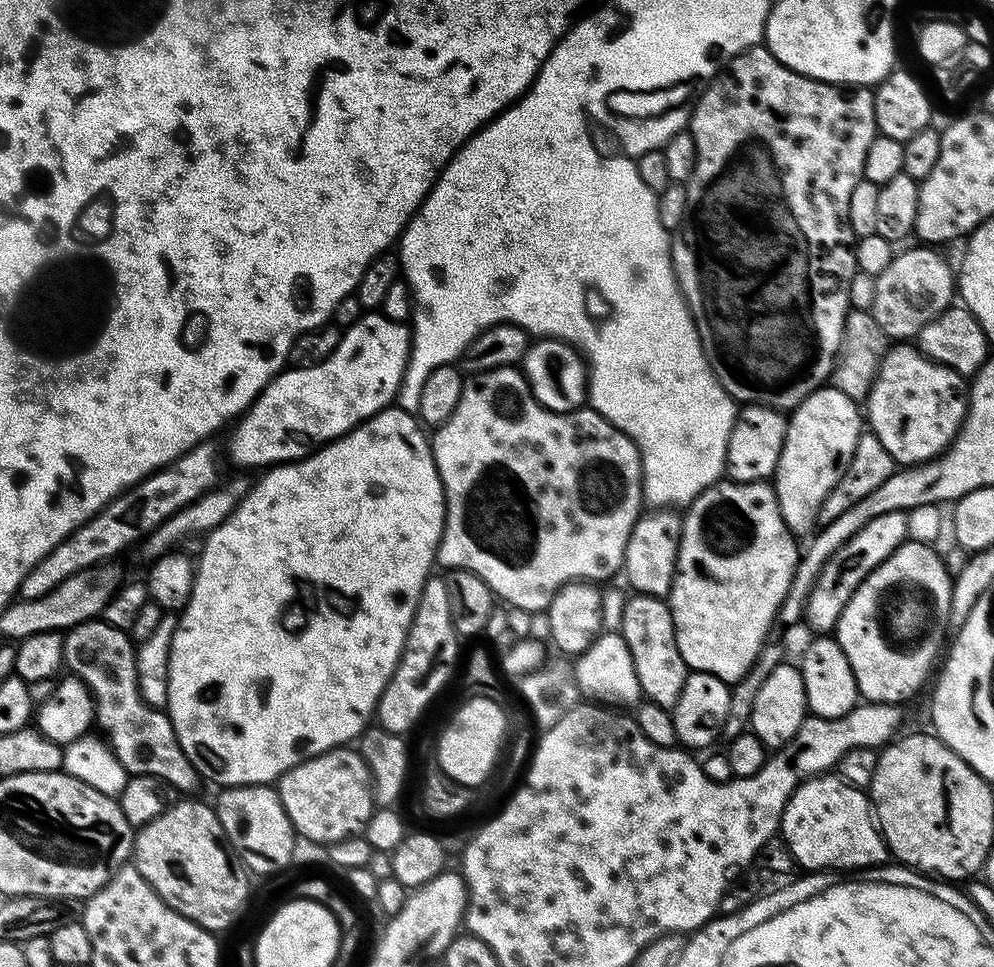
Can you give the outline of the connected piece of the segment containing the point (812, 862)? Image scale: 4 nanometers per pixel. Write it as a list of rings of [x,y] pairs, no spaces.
[[[836,774],[812,776],[794,790],[780,819],[779,835],[797,865],[811,872],[825,869],[872,868],[889,859],[888,845],[874,819],[870,796]]]

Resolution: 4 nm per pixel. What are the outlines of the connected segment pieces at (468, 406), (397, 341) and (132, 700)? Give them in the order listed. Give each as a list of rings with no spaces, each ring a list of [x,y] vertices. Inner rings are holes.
[[[519,367],[495,368],[489,372],[477,372],[469,375],[464,382],[462,398],[454,406],[454,414],[446,423],[431,433],[432,457],[444,487],[444,533],[440,539],[440,548],[436,551],[439,567],[452,568],[461,572],[471,572],[482,578],[492,591],[493,597],[502,599],[512,608],[521,608],[529,614],[543,613],[558,594],[564,584],[583,582],[582,580],[608,580],[624,566],[626,542],[632,533],[632,527],[642,515],[645,507],[644,471],[640,465],[640,452],[636,443],[622,430],[585,406],[575,412],[551,412],[542,407],[534,398]]]
[[[372,310],[361,318],[357,324],[352,324],[349,328],[343,329],[338,346],[334,350],[334,354],[330,354],[330,358],[326,358],[322,362],[318,362],[318,366],[310,366],[309,368],[293,368],[289,367],[283,372],[279,372],[266,387],[260,391],[259,396],[256,397],[247,412],[243,413],[235,421],[236,429],[232,432],[232,437],[228,440],[228,456],[236,464],[241,464],[241,469],[250,470],[246,468],[260,468],[259,470],[267,469],[269,466],[279,466],[289,462],[303,460],[306,456],[311,456],[318,448],[323,448],[325,444],[330,444],[337,440],[339,436],[344,436],[351,432],[353,428],[363,424],[365,420],[372,416],[383,412],[385,408],[389,407],[397,399],[400,391],[400,384],[404,381],[404,371],[408,368],[408,356],[412,352],[412,334],[407,323],[400,323],[390,319],[390,317],[381,314],[379,311]]]
[[[102,618],[85,621],[83,624],[74,625],[69,628],[64,636],[64,664],[71,675],[84,681],[84,685],[92,692],[92,698],[96,702],[95,723],[105,732],[106,743],[112,749],[112,753],[122,762],[126,771],[141,778],[146,776],[157,776],[170,786],[174,786],[177,793],[188,794],[198,781],[198,773],[190,758],[182,750],[178,738],[174,734],[172,720],[167,711],[159,708],[151,708],[145,702],[138,686],[138,670],[136,669],[136,648],[130,639],[128,632],[118,630],[110,626]]]

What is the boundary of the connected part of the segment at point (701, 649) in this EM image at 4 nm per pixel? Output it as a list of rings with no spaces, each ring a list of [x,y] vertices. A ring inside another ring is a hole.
[[[755,480],[749,484],[730,482],[726,486],[726,506],[720,504],[702,508],[701,503],[703,501],[698,498],[687,505],[684,525],[680,529],[680,548],[676,551],[676,575],[672,577],[672,590],[666,597],[666,603],[672,610],[672,621],[674,622],[676,641],[678,642],[678,654],[682,654],[688,669],[693,672],[714,674],[714,678],[718,678],[731,686],[746,675],[750,670],[750,666],[758,658],[758,654],[764,649],[765,643],[769,639],[768,631],[771,630],[772,623],[774,625],[777,623],[780,604],[790,590],[790,582],[794,578],[796,563],[800,561],[801,549],[796,548],[796,544],[798,544],[797,537],[793,536],[792,531],[788,529],[782,518],[780,507],[776,501],[776,490],[771,483]]]

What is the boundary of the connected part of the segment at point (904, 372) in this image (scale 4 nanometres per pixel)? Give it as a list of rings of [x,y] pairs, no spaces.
[[[908,342],[897,343],[884,353],[880,369],[876,371],[876,380],[872,383],[872,389],[868,391],[866,424],[876,435],[878,442],[882,442],[886,450],[890,450],[897,465],[919,466],[928,463],[929,460],[935,460],[937,456],[948,451],[964,424],[966,413],[968,397],[965,377],[922,355],[919,348]]]

